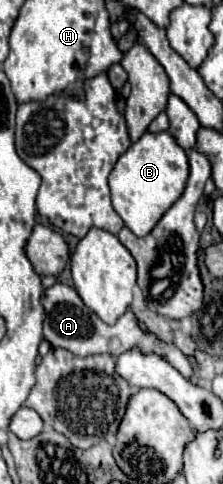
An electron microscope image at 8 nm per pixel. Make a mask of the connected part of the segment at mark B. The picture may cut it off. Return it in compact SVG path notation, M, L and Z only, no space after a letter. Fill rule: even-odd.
M144 133L140 141L132 143L130 149L118 159L114 171L110 173L112 207L136 237L146 237L182 195L186 179L188 155L182 147L178 147L170 133Z

